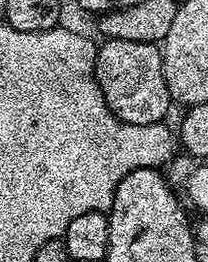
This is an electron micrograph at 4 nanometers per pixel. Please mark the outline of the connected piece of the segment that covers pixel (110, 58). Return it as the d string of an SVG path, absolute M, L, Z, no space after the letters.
M103 40L97 46L94 74L100 83L104 103L124 123L143 125L144 123L165 122L166 112L172 109L168 83L164 83L164 63L162 51L157 44L134 43L131 40Z

